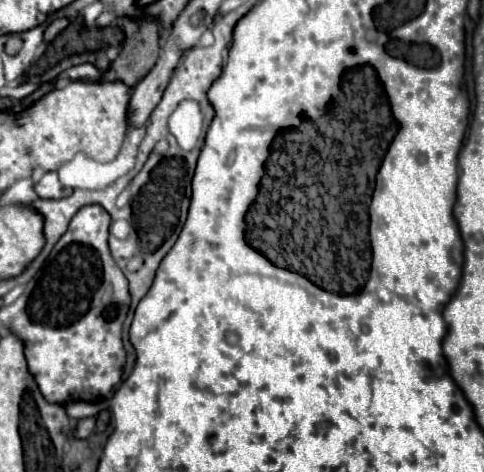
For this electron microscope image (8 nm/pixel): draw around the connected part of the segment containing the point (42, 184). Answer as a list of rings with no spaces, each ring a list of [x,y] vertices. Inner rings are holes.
[[[45,172],[43,178],[35,184],[35,192],[39,198],[65,198],[73,194],[73,188],[63,186],[57,172]]]

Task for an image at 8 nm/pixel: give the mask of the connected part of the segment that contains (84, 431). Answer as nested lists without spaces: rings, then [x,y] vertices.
[[[83,418],[77,422],[77,428],[75,428],[75,438],[87,438],[95,428],[95,418]]]

